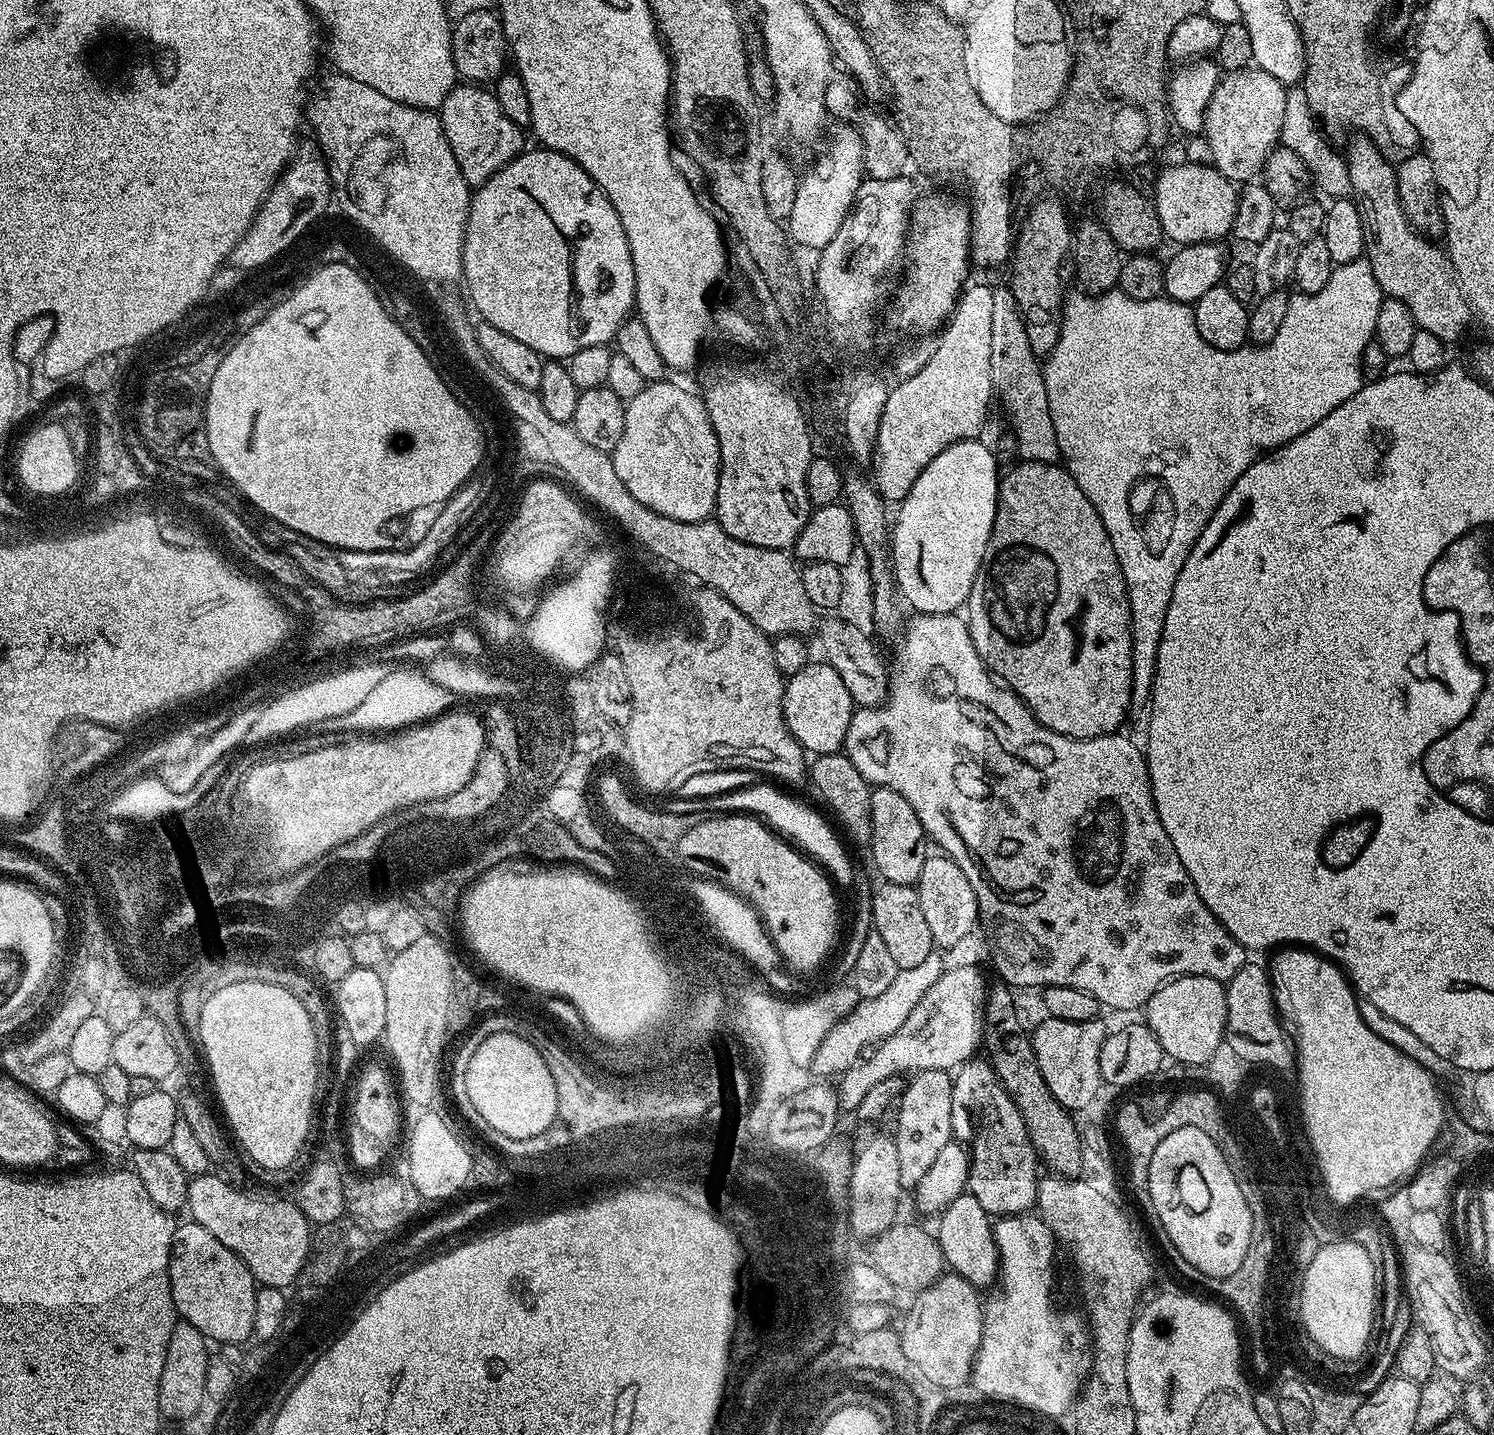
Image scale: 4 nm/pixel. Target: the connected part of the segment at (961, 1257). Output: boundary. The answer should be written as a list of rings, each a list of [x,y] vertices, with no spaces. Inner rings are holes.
[[[965,1194],[954,1198],[950,1206],[946,1206],[939,1213],[940,1229],[935,1229],[934,1235],[940,1241],[940,1248],[944,1252],[945,1265],[955,1275],[966,1278],[977,1286],[987,1286],[997,1279],[1000,1271],[1000,1251],[996,1249],[996,1239],[992,1233],[994,1227],[988,1212],[982,1210],[978,1198]]]

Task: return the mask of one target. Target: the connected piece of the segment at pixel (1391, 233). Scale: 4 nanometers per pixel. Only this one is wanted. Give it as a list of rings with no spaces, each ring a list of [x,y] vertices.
[[[1353,135],[1346,159],[1350,172],[1350,196],[1355,200],[1364,231],[1364,256],[1378,278],[1385,297],[1402,302],[1410,310],[1417,329],[1430,331],[1440,340],[1456,340],[1474,320],[1474,313],[1460,291],[1460,281],[1447,251],[1435,239],[1417,232],[1406,218],[1398,198],[1393,161],[1383,156],[1368,136]]]

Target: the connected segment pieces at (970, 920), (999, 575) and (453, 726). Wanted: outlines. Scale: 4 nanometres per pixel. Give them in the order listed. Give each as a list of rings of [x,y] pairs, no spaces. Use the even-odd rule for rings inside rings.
[[[930,854],[926,862],[922,862],[922,874],[918,874],[914,887],[937,949],[952,948],[962,943],[975,928],[977,931],[980,911],[974,886],[970,886],[970,878],[962,874],[962,866],[958,866],[958,862],[943,854]]]
[[[1025,460],[1018,464],[1017,468],[1010,469],[1008,473],[1005,471],[1000,481],[990,542],[986,546],[982,566],[978,566],[974,586],[968,595],[968,633],[989,672],[1020,697],[1021,702],[1042,726],[1079,740],[1113,735],[1119,729],[1116,727],[1123,722],[1124,715],[1130,712],[1132,702],[1132,615],[1128,605],[1128,588],[1124,584],[1124,575],[1114,554],[1114,546],[1106,534],[1106,526],[1102,526],[1102,518],[1098,518],[1098,510],[1090,506],[1090,498],[1082,494],[1078,482],[1074,482],[1067,468],[1056,462]]]
[[[449,710],[442,716],[437,716],[435,720],[415,726],[409,726],[403,730],[393,731],[391,734],[376,734],[371,738],[352,738],[349,744],[332,744],[329,748],[320,748],[316,752],[316,764],[312,764],[312,756],[304,752],[301,756],[288,756],[285,760],[268,760],[265,764],[256,764],[252,769],[247,770],[246,775],[240,782],[238,800],[244,803],[244,812],[252,819],[252,828],[260,835],[260,848],[264,851],[266,859],[272,863],[272,868],[276,874],[287,874],[296,869],[304,868],[312,864],[320,856],[332,852],[336,847],[346,843],[348,840],[356,839],[369,828],[387,821],[394,814],[400,814],[406,808],[414,807],[415,804],[430,802],[434,799],[446,798],[447,795],[454,794],[470,782],[478,766],[480,755],[483,754],[485,746],[485,722],[475,711],[460,712],[461,710]]]

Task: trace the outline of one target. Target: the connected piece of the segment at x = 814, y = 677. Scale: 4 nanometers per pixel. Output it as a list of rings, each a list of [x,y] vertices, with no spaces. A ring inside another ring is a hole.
[[[810,662],[805,668],[798,670],[798,674],[787,677],[784,686],[784,721],[805,753],[825,756],[841,751],[853,711],[850,691],[846,690],[838,671],[828,663]]]

